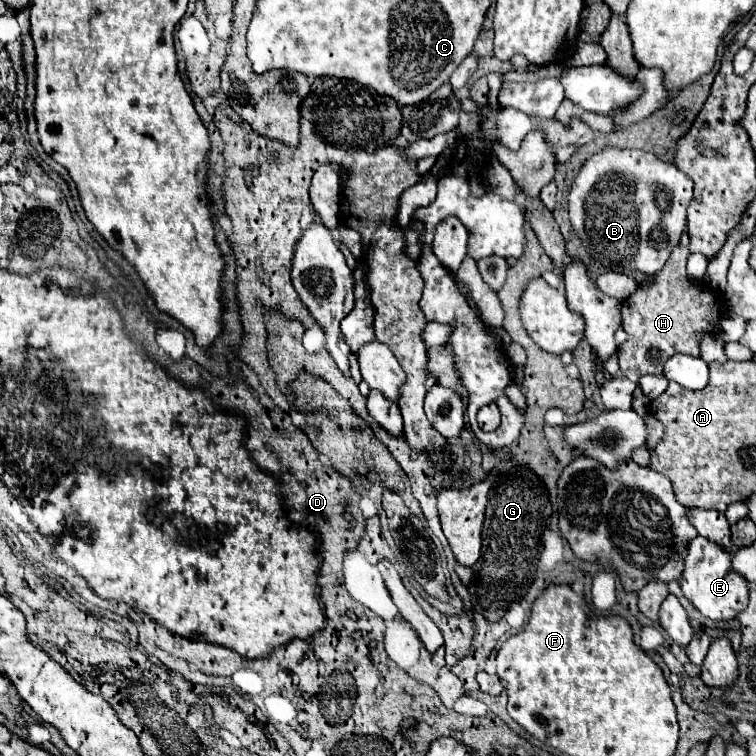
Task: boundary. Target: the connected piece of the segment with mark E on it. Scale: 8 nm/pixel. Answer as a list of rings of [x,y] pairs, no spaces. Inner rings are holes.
[[[696,536],[688,546],[686,566],[680,578],[684,596],[708,618],[712,620],[732,620],[748,606],[748,584],[746,580],[732,570],[730,554],[724,552],[718,544],[708,542],[702,536]]]

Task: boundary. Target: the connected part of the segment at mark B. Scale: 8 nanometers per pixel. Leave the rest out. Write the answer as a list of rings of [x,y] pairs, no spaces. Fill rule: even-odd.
[[[606,148],[586,160],[572,184],[568,200],[572,228],[594,260],[614,262],[626,272],[644,272],[652,276],[662,270],[672,248],[680,242],[680,236],[686,230],[686,208],[692,200],[692,180],[672,162],[662,162],[650,152]]]

